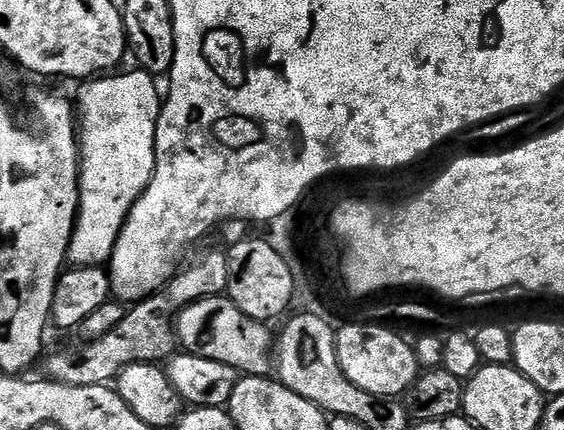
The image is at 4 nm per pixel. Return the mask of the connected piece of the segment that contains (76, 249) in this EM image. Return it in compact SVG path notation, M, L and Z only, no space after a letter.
M132 67L129 73L113 72L88 79L74 96L80 142L80 206L76 226L68 247L67 264L72 267L107 266L125 219L134 203L146 191L156 166L156 128L160 118L162 93L156 90L157 78L142 68Z

